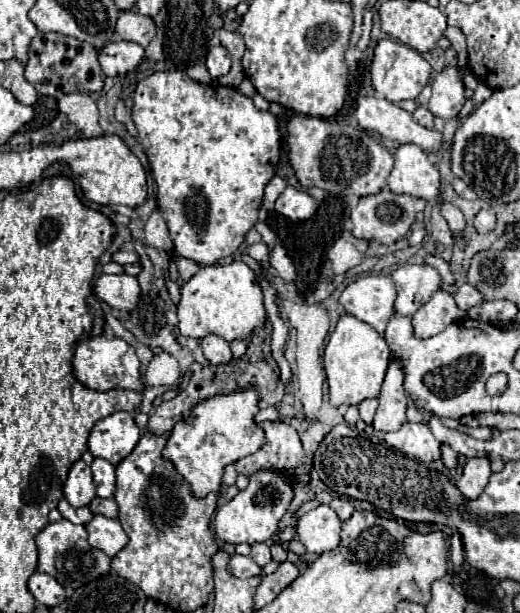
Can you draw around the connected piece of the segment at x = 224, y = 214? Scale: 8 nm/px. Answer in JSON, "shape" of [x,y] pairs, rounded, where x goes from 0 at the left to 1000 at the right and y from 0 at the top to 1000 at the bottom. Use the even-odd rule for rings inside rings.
{"shape":[[[321,116],[287,122],[263,135],[256,152],[256,197],[263,227],[294,276],[306,347],[321,364],[340,416],[383,432],[413,432],[421,423],[448,416],[494,361],[506,305],[529,285],[537,266],[540,217],[533,191],[517,181],[498,181],[487,162],[456,152],[448,142],[387,139],[367,132],[356,116]],[[375,351],[394,351],[394,361],[387,364]]]}

